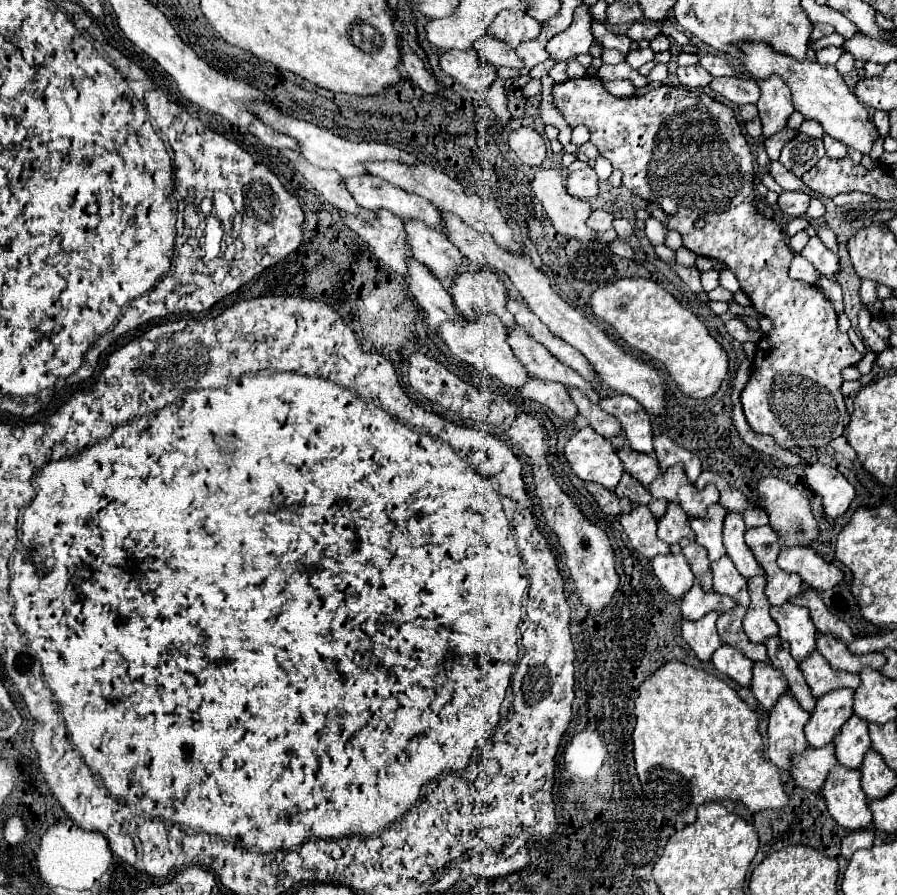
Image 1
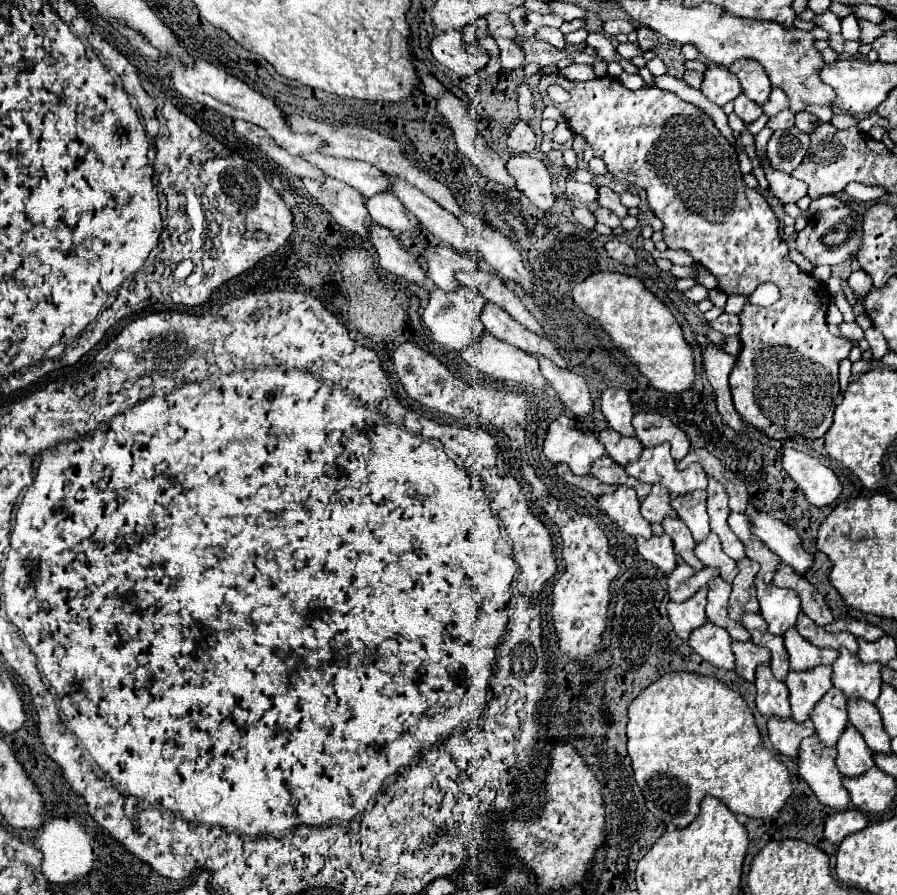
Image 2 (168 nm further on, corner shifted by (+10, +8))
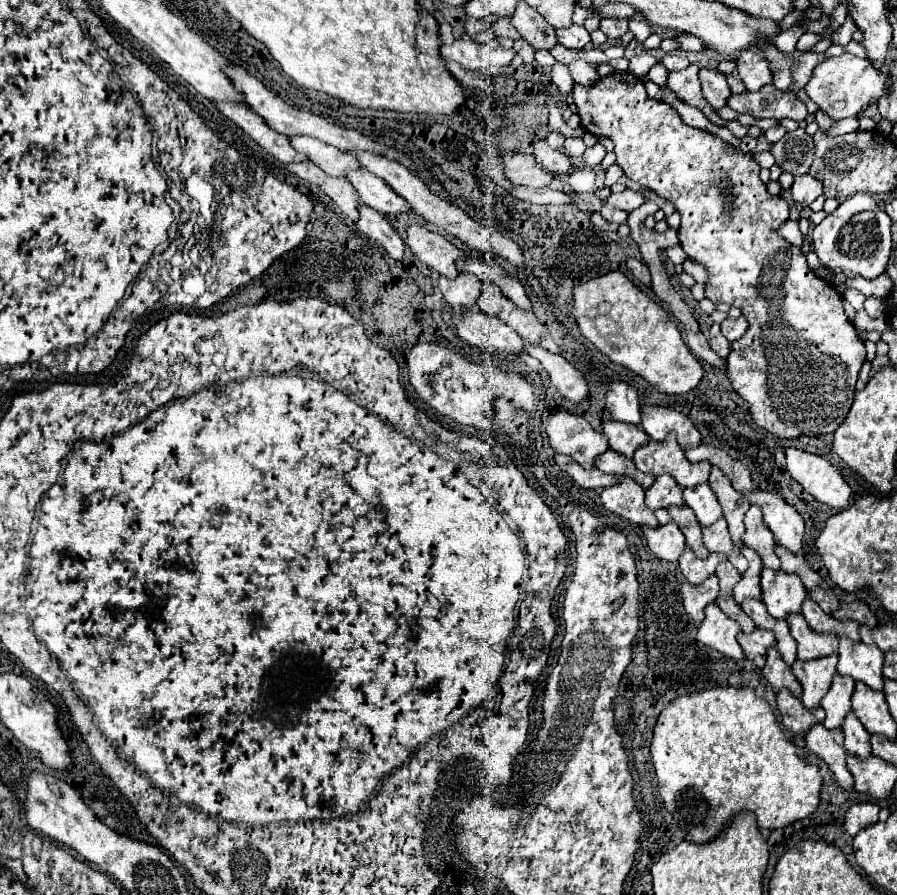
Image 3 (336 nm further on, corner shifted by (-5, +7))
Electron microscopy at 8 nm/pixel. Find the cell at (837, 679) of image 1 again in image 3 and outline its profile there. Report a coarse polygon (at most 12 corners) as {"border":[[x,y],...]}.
{"border":[[801,614],[789,620],[797,658],[837,654],[835,634],[815,634]]}

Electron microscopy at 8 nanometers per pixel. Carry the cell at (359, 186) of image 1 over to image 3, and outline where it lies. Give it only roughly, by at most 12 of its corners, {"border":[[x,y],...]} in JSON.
{"border":[[291,138],[329,176],[361,168],[353,154],[315,138]]}

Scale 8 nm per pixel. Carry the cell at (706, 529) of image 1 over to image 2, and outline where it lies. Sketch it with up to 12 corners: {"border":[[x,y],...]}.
{"border":[[706,491],[672,497],[696,541],[708,533]]}

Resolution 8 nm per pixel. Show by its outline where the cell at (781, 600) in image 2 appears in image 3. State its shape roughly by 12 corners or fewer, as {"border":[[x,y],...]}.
{"border":[[761,572],[767,612],[777,620],[801,614],[807,590],[799,576]]}

